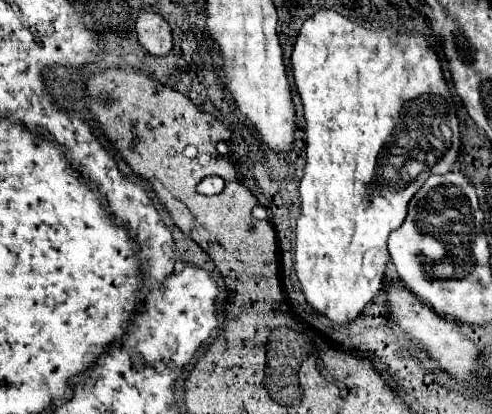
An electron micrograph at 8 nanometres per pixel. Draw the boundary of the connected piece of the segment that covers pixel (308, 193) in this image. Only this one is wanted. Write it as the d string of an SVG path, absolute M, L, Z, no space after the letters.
M317 9L301 27L293 55L291 55L291 65L293 65L293 77L297 91L303 101L305 109L305 119L307 119L307 165L305 173L299 185L301 193L301 215L297 219L297 243L295 243L295 271L301 283L301 291L309 303L311 309L315 309L319 315L327 317L333 325L349 325L355 321L363 307L381 291L383 287L383 273L385 265L389 261L389 251L387 251L387 237L391 231L395 231L407 215L407 205L411 197L419 191L419 187L435 173L449 173L453 165L457 163L459 151L461 151L461 133L459 133L459 117L457 117L457 105L449 103L451 91L449 85L445 83L445 75L441 69L441 59L439 53L429 45L427 37L423 33L415 31L405 31L405 33L395 33L391 27L371 27L371 23L363 19L349 19L341 15L335 9Z

